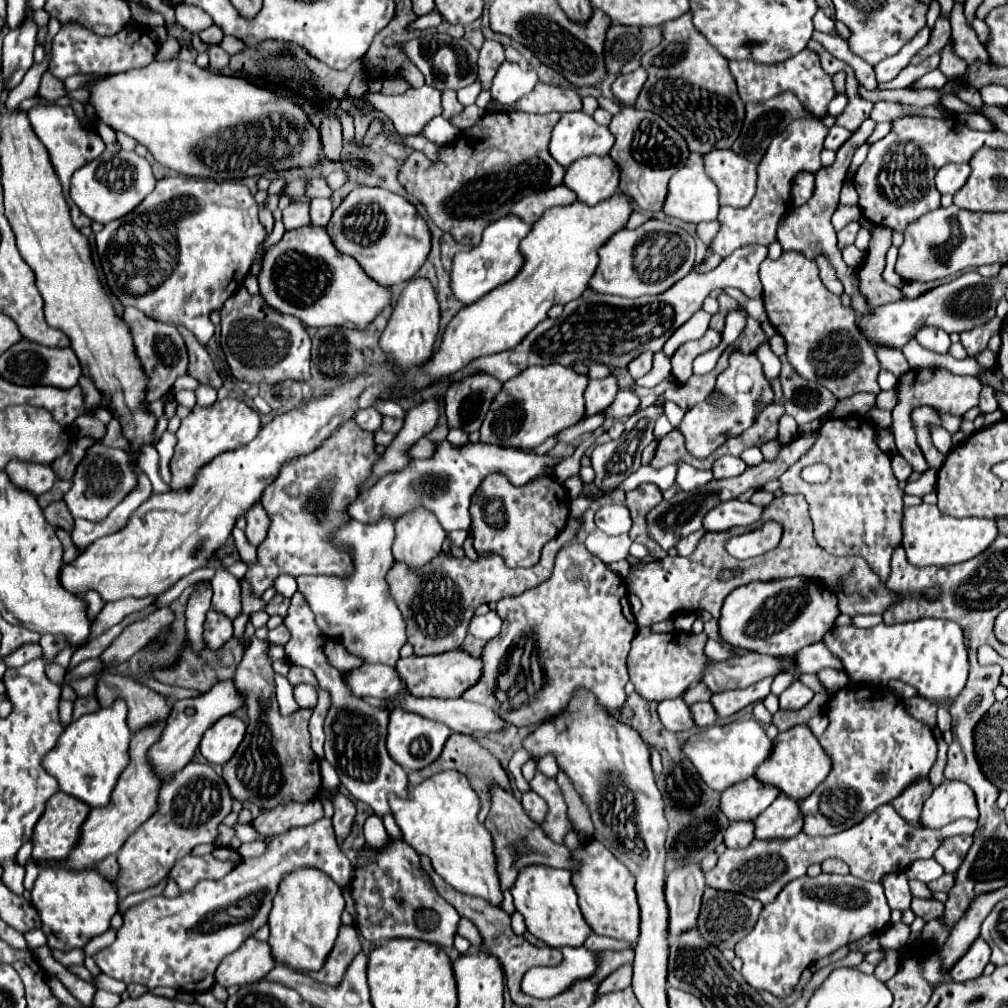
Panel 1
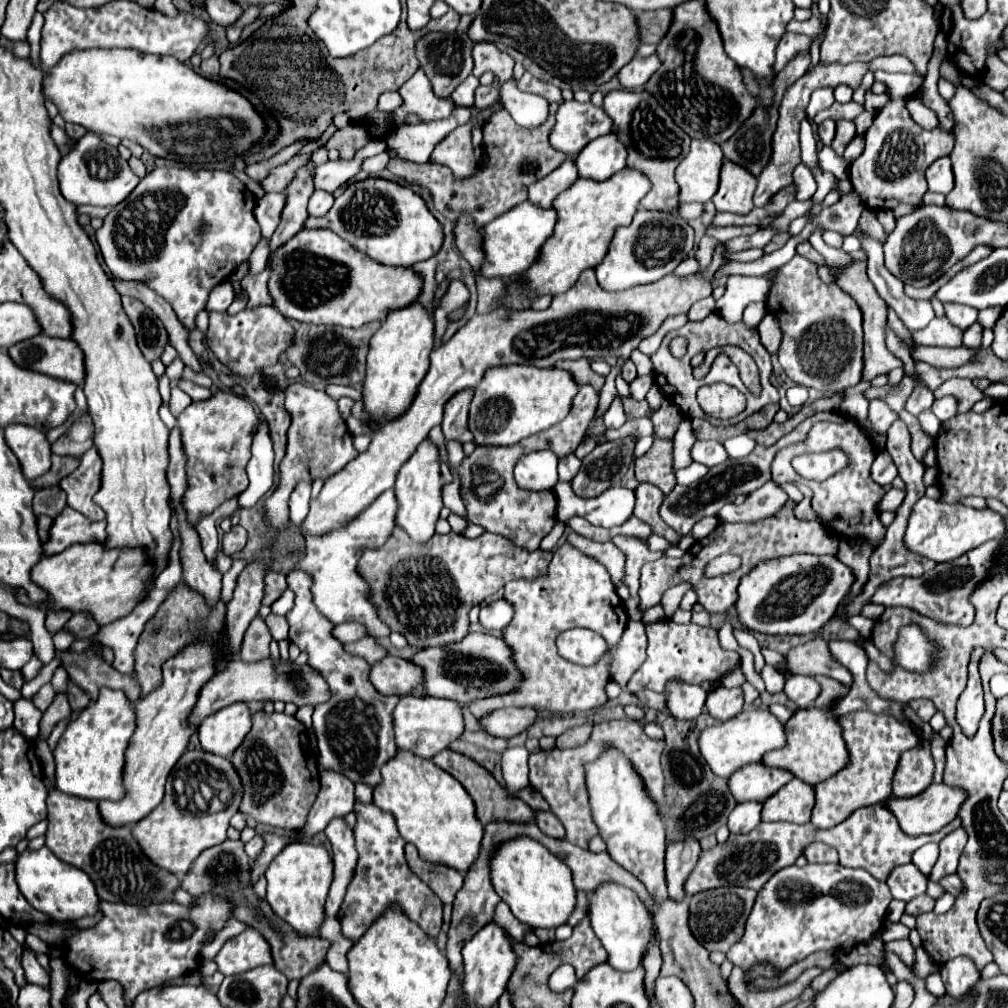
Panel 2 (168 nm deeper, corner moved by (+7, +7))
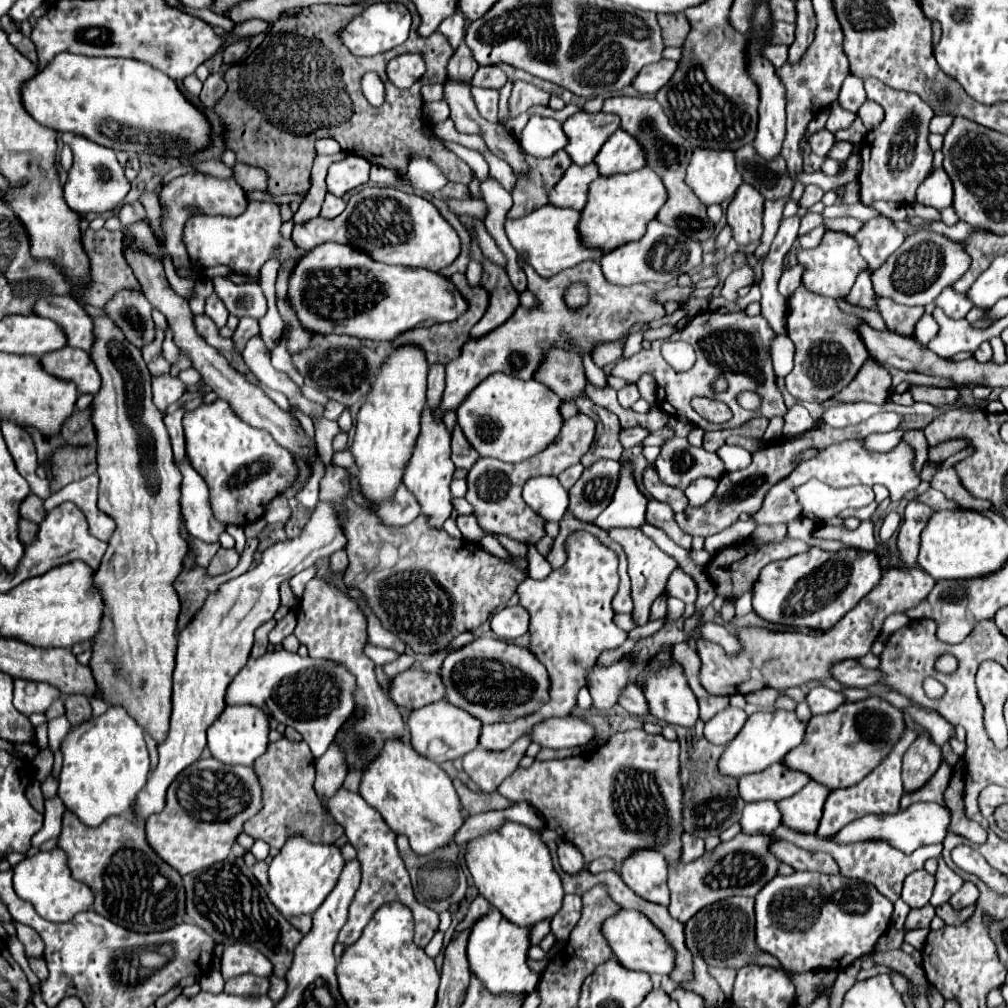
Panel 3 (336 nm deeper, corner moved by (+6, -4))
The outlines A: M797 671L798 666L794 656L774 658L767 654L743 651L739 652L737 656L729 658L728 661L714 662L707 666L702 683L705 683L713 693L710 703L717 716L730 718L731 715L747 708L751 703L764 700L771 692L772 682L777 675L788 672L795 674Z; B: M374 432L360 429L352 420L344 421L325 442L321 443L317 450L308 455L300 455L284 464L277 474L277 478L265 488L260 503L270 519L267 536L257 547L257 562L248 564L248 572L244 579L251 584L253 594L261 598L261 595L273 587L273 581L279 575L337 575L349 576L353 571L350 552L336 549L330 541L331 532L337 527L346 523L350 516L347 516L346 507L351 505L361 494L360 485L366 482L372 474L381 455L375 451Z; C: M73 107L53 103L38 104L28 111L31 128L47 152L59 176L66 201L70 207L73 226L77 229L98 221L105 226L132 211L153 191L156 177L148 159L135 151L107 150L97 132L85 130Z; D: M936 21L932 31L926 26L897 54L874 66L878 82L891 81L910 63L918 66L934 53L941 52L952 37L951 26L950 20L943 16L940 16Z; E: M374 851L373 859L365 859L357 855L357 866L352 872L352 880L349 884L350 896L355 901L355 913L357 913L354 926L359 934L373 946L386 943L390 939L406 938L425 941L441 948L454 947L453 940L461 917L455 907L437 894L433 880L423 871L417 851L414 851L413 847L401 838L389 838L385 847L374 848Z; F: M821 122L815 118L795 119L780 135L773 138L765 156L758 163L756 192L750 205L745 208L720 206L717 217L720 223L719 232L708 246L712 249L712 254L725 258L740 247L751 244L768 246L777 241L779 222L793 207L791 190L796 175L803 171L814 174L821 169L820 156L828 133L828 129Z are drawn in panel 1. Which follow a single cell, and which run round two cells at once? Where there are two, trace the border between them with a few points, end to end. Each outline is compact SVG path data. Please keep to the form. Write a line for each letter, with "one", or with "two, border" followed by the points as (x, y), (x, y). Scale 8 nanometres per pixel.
A: two, border (774, 677), (766, 676), (742, 688), (720, 690), (713, 693)
B: one
C: two, border (106, 149), (80, 166), (70, 176), (69, 181), (68, 196), (76, 207), (93, 221)
D: two, border (931, 31), (928, 40), (911, 58), (911, 62)
E: one
F: one

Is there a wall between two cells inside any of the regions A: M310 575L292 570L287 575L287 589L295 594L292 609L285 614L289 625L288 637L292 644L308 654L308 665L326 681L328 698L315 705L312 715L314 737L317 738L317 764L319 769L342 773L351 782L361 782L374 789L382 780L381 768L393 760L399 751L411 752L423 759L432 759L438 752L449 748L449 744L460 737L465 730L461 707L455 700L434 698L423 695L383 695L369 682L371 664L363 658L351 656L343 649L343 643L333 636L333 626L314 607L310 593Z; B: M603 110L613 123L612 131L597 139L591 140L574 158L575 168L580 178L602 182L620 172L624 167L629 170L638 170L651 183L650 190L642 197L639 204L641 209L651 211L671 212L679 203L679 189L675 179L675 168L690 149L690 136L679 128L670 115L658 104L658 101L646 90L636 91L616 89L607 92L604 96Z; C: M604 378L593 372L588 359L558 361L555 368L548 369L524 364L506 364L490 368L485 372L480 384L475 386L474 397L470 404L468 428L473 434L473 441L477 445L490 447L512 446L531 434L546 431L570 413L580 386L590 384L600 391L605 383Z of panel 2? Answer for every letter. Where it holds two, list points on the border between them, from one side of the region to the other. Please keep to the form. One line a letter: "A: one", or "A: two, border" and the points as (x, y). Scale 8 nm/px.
A: two, border (399, 695), (398, 701), (391, 711), (394, 745), (399, 750)
B: two, border (612, 130), (625, 148), (625, 166)
C: two, border (555, 367), (565, 368), (579, 386)

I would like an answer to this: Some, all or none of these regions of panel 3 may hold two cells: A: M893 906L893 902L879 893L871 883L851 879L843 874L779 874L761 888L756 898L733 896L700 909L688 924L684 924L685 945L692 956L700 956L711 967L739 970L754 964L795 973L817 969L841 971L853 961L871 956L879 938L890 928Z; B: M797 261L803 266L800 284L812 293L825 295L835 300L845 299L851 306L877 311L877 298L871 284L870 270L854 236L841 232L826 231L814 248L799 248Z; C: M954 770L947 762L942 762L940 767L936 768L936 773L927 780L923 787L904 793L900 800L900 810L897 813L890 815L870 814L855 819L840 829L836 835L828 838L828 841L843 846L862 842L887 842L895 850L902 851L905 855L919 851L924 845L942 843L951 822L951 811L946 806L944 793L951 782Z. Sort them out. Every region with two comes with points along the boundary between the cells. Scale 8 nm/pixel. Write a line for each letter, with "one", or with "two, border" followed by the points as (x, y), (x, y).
A: two, border (754, 898), (755, 942), (762, 950), (770, 952), (784, 969)
B: two, border (868, 270), (865, 269), (854, 280), (845, 298)
C: two, border (945, 806), (938, 802), (917, 801), (900, 810)

